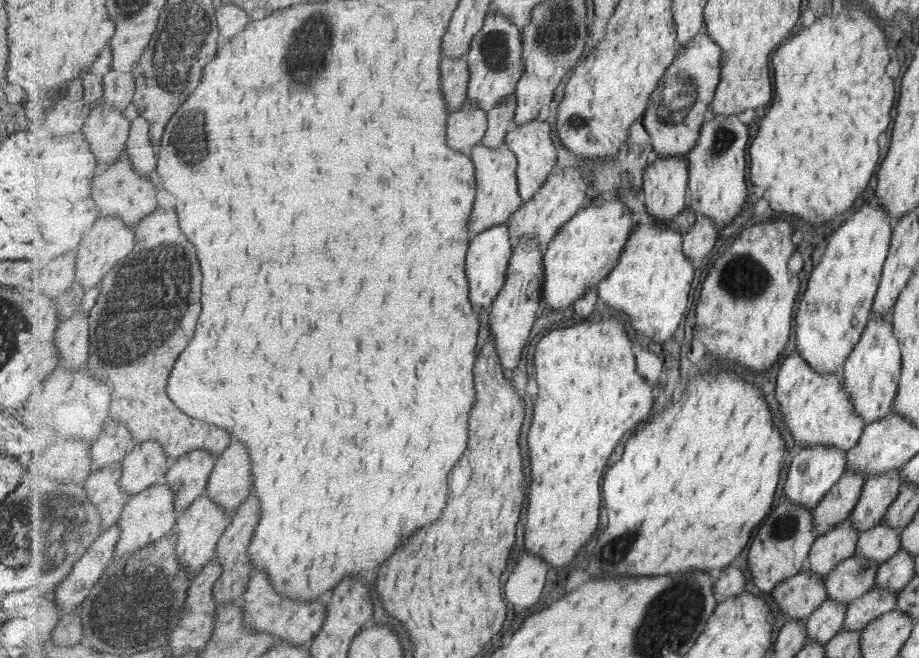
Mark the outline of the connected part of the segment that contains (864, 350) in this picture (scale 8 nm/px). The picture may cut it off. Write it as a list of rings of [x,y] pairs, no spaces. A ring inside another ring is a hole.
[[[886,315],[875,316],[871,318],[863,333],[862,339],[859,341],[856,349],[847,358],[845,368],[841,370],[843,380],[845,380],[845,389],[853,399],[853,405],[857,414],[867,423],[867,425],[875,423],[876,420],[882,418],[891,411],[894,406],[895,394],[898,391],[898,382],[901,379],[901,352],[898,347],[898,341],[895,340],[894,332],[891,325],[885,323]]]

